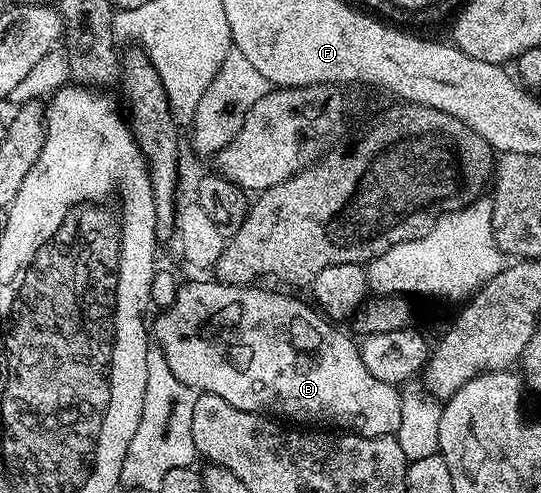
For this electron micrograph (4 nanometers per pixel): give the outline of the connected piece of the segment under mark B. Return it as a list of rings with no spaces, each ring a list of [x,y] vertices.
[[[211,282],[177,286],[170,306],[164,309],[169,311],[157,317],[156,327],[154,323],[155,342],[184,385],[197,393],[222,397],[243,411],[267,413],[296,425],[327,425],[366,437],[396,434],[402,421],[401,392],[374,377],[360,356],[359,346],[315,306],[280,291],[263,291],[260,285]]]

